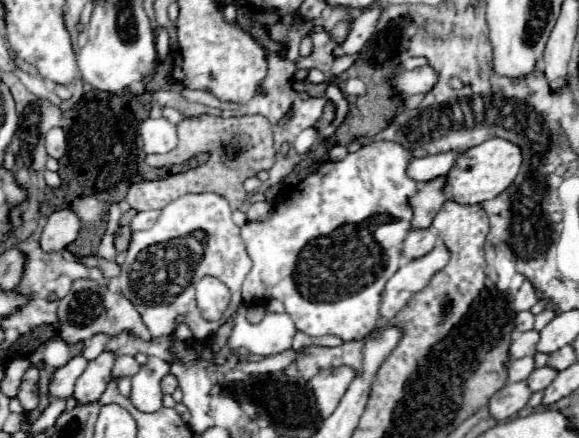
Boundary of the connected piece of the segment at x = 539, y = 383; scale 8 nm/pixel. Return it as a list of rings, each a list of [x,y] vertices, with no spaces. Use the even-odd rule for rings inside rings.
[[[545,365],[541,369],[535,369],[531,375],[529,375],[529,385],[531,385],[531,391],[543,391],[551,385],[551,381],[557,377],[557,369]]]

